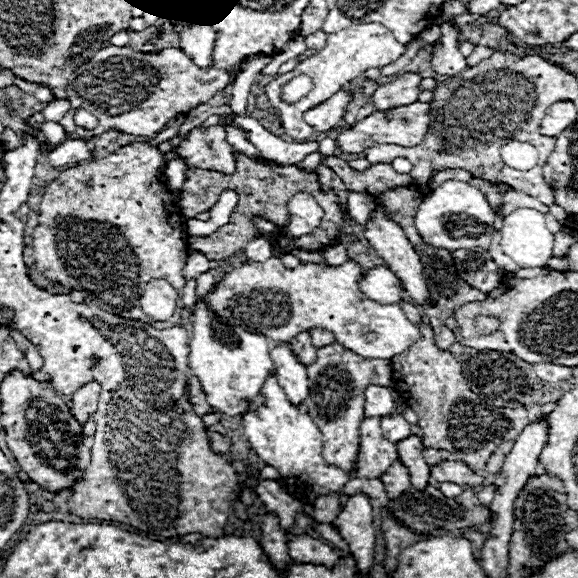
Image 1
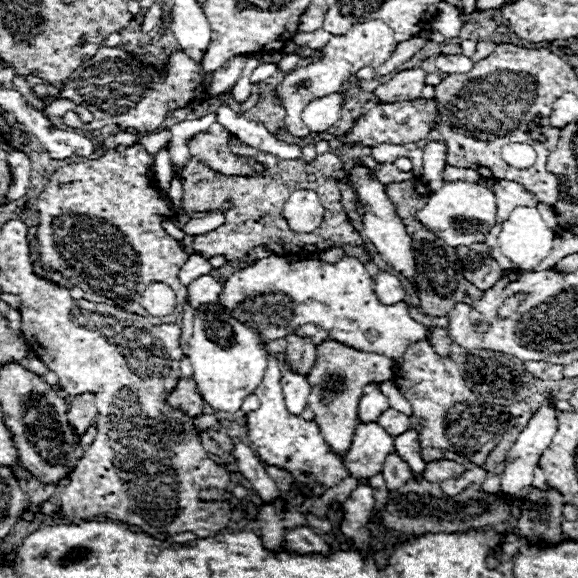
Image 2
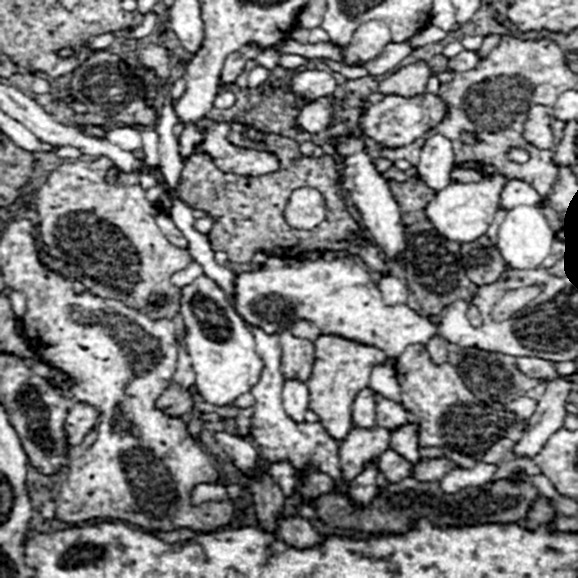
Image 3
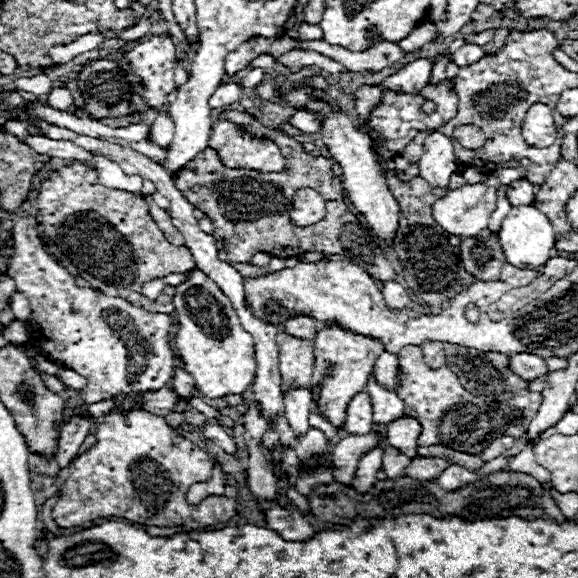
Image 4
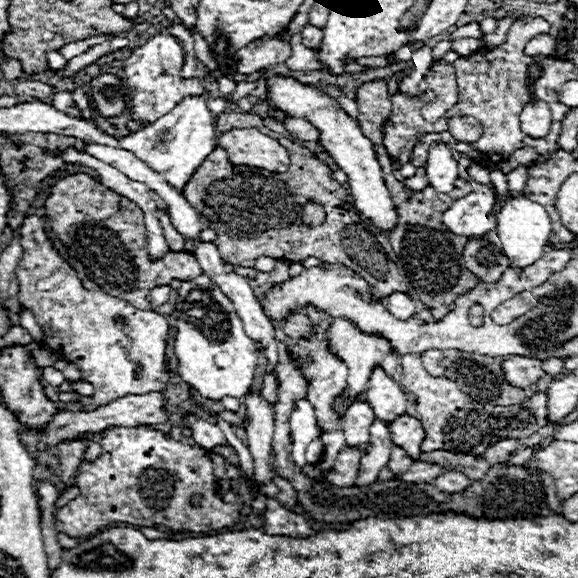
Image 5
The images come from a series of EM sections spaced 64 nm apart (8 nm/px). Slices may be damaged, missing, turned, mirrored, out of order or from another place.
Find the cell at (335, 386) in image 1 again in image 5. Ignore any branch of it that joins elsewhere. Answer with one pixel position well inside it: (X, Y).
(361, 353)

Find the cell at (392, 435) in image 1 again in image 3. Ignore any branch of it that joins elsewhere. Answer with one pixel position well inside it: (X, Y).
(392, 417)

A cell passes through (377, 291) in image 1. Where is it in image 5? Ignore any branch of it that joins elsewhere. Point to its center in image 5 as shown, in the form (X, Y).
(402, 307)

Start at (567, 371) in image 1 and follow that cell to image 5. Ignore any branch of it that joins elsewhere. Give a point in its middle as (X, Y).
(519, 371)

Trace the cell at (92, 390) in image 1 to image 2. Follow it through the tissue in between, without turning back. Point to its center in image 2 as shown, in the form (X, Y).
(83, 412)

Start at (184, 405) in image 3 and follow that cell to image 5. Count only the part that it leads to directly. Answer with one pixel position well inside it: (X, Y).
(150, 409)

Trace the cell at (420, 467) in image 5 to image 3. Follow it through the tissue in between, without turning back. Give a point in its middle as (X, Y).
(430, 469)

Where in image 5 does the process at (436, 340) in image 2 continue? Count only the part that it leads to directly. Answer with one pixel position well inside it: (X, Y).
(434, 360)

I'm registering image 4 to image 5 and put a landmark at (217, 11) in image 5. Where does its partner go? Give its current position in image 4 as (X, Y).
(213, 5)

